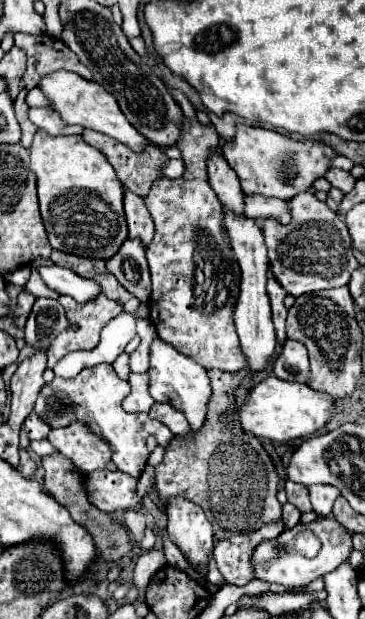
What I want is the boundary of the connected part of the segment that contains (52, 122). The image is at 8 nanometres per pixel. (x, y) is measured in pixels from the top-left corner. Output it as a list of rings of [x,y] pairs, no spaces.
[[[29,108],[29,120],[49,132],[51,136],[57,136],[57,134],[81,134],[83,126],[71,126],[67,122],[61,122],[61,118],[57,118],[57,114],[51,110],[51,108]]]

